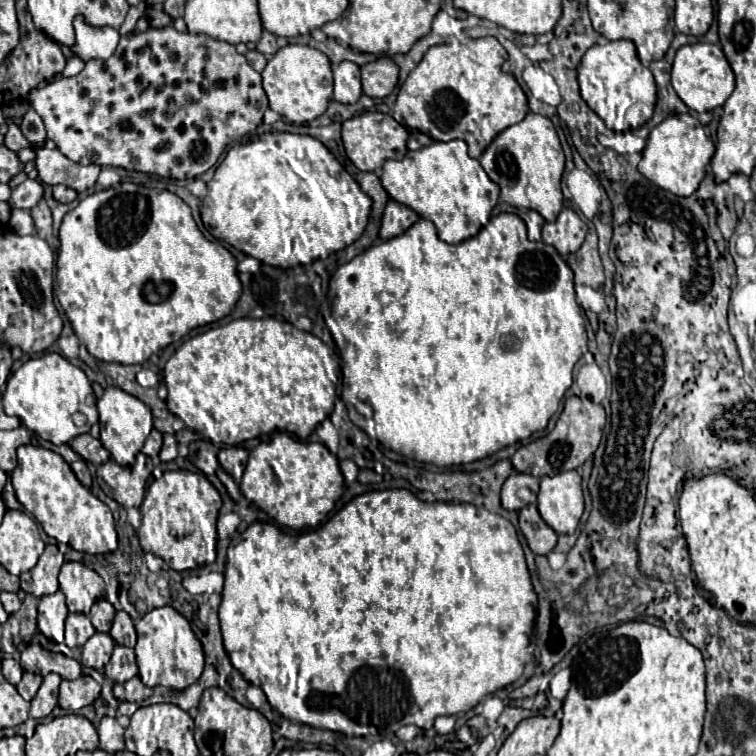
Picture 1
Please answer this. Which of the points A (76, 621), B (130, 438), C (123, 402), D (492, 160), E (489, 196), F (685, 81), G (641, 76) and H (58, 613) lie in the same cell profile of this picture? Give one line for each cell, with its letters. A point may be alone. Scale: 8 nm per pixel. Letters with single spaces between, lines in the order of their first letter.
A
B C
D
E
F
G
H

